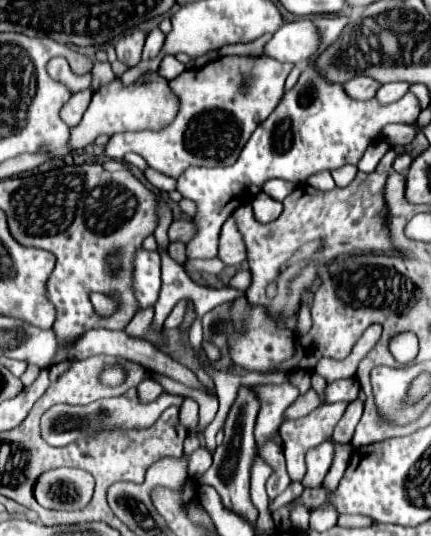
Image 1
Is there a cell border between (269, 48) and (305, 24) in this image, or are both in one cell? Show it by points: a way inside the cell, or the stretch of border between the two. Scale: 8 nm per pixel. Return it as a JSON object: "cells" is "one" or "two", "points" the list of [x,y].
{"cells":"one","points":[[278,40]]}

